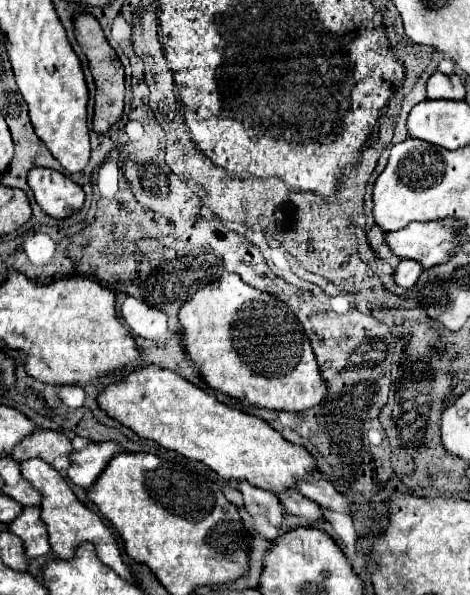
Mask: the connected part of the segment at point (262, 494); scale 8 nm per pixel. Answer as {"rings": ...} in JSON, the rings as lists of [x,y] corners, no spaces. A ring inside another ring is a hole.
{"rings":[[[240,482],[240,492],[244,496],[244,508],[248,510],[248,514],[266,514],[274,526],[282,522],[284,508],[272,492],[260,490],[250,482]]]}

